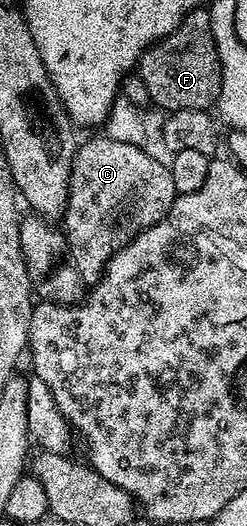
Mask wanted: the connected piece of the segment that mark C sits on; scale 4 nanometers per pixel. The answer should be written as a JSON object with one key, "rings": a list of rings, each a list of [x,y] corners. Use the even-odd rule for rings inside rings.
{"rings":[[[105,135],[94,137],[86,143],[81,142],[77,146],[73,159],[69,195],[62,214],[62,227],[68,242],[69,258],[83,282],[90,287],[96,284],[101,279],[112,254],[132,240],[140,231],[157,224],[166,217],[166,213],[177,201],[178,196],[174,189],[171,168],[155,161],[142,147],[121,143]],[[130,205],[132,207],[130,212],[122,211]]]}

